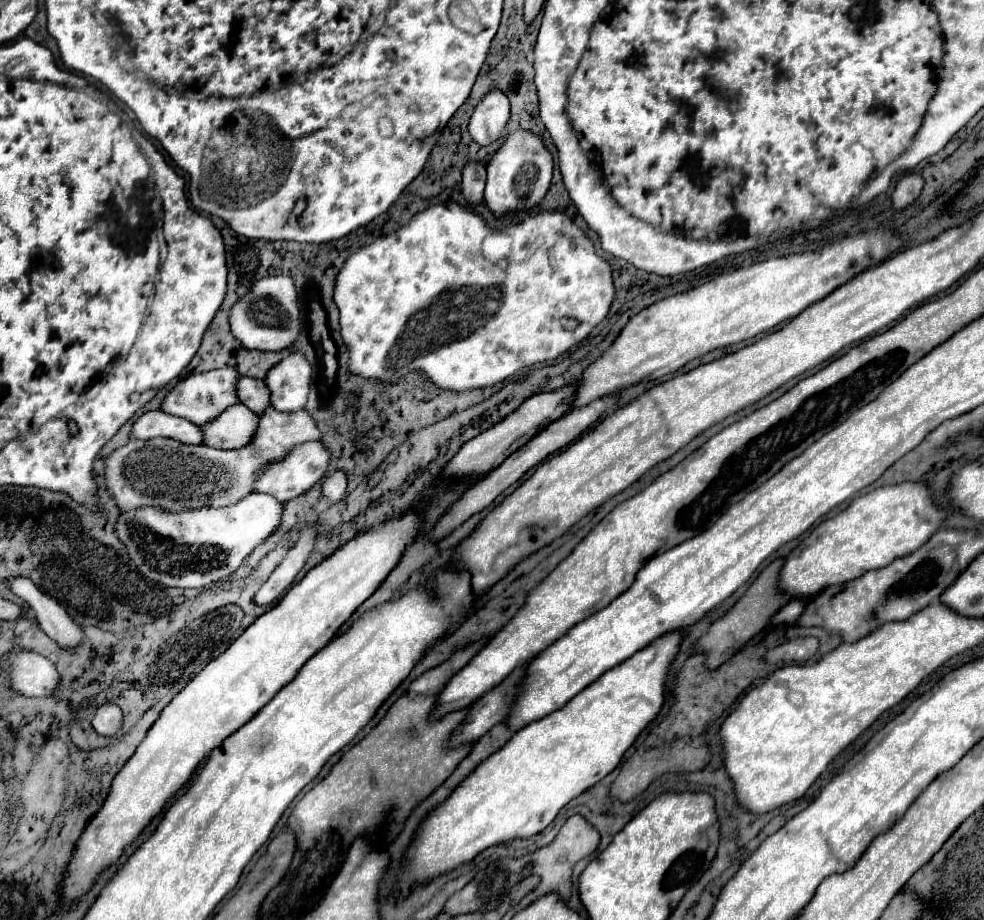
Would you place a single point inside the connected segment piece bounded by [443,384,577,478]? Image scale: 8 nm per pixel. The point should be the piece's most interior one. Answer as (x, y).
(486, 451)

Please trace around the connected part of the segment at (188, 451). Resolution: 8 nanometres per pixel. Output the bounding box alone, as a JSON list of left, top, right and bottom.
[105,406,321,510]

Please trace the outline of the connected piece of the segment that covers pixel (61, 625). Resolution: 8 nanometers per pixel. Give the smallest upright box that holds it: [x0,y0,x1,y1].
[7,578,81,648]

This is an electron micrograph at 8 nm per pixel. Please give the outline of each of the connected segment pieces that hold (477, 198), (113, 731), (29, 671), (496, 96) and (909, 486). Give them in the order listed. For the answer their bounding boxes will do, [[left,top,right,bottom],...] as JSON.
[[463,160,485,202],[91,702,121,736],[7,650,59,696],[469,88,509,144],[779,482,947,598]]

